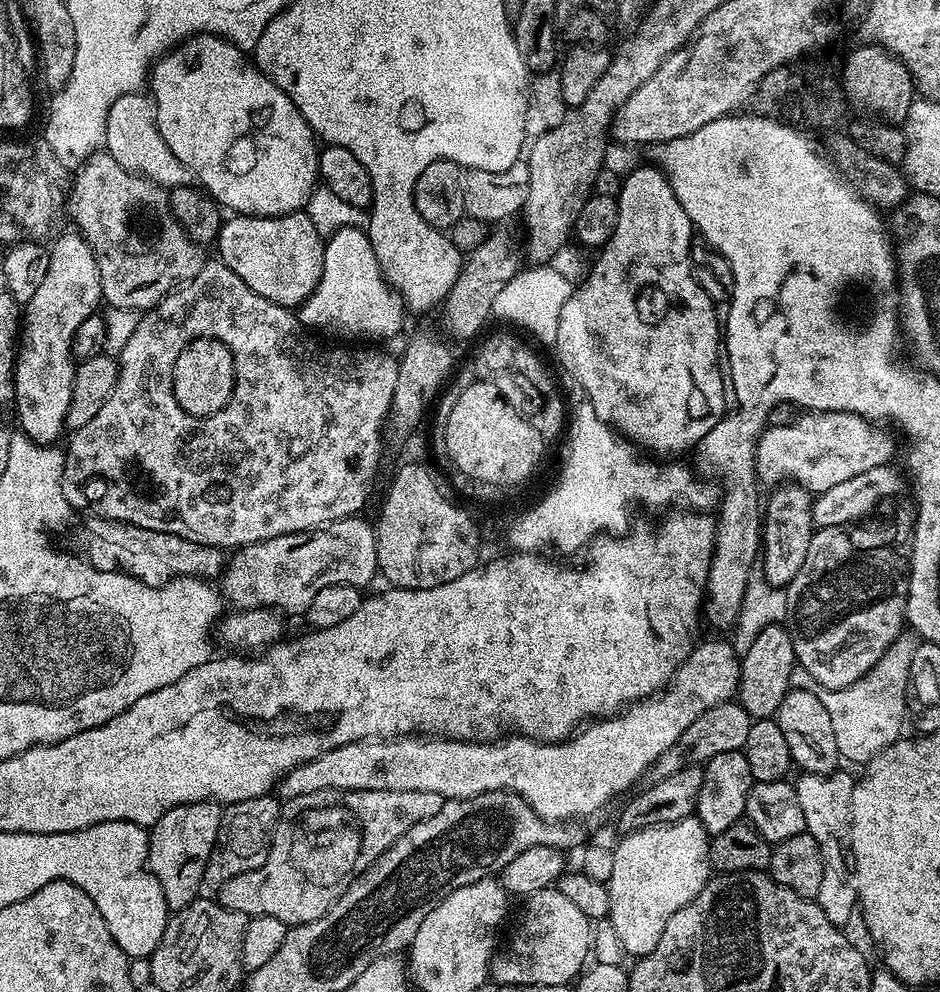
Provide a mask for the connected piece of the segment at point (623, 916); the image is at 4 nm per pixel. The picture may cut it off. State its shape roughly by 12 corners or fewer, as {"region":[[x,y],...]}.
{"region":[[695,815],[632,830],[607,882],[615,943],[650,954],[710,879]]}

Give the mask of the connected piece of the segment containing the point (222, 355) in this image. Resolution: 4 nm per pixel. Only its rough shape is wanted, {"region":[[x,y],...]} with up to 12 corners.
{"region":[[192,340],[175,362],[175,400],[191,419],[232,400],[232,352]]}

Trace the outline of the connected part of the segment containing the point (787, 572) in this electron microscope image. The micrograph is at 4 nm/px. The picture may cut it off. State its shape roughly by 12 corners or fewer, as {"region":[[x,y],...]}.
{"region":[[780,492],[762,516],[762,580],[787,589],[812,544],[809,497]]}

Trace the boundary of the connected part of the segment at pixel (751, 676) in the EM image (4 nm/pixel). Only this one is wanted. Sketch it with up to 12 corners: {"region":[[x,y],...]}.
{"region":[[766,626],[742,654],[738,703],[775,717],[797,668],[792,633]]}

